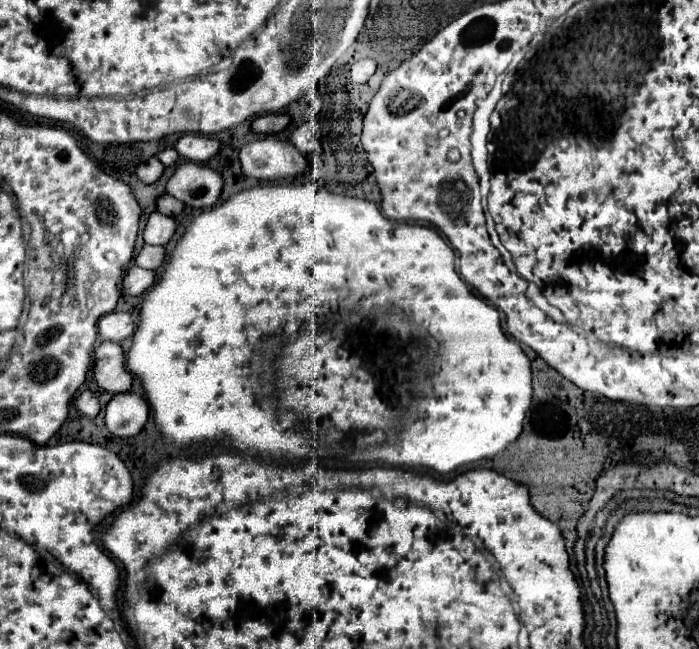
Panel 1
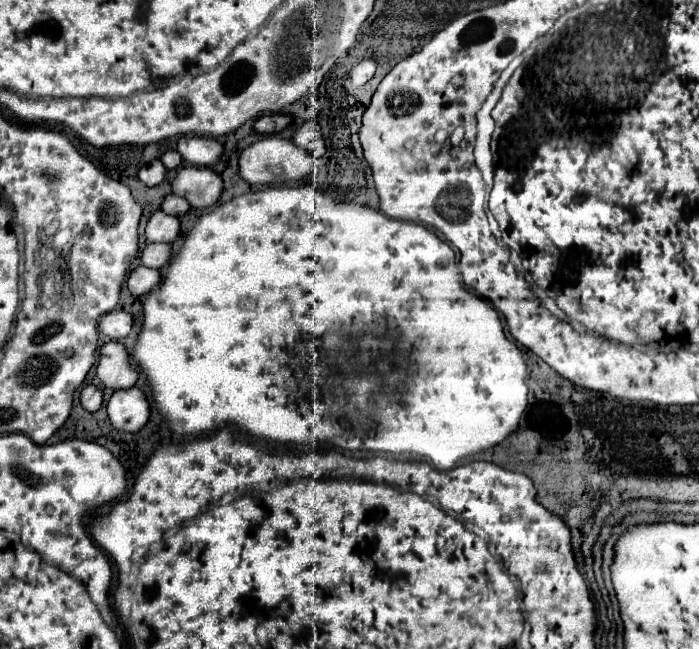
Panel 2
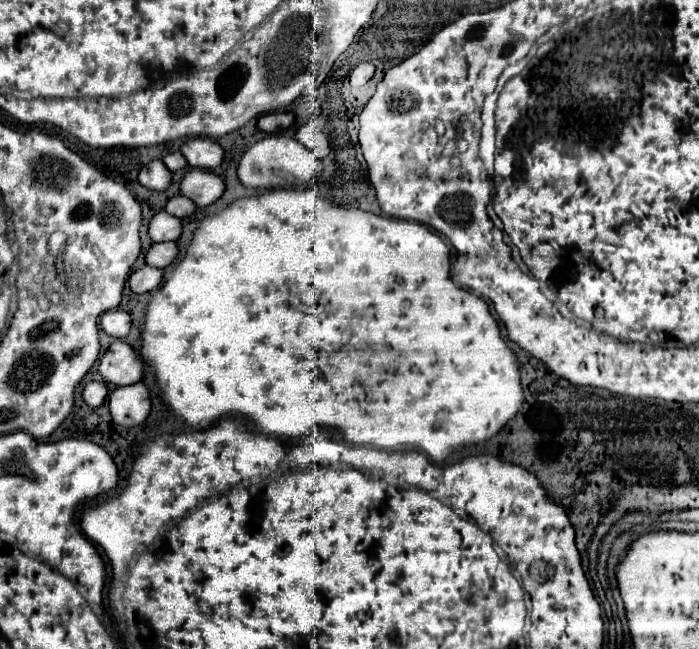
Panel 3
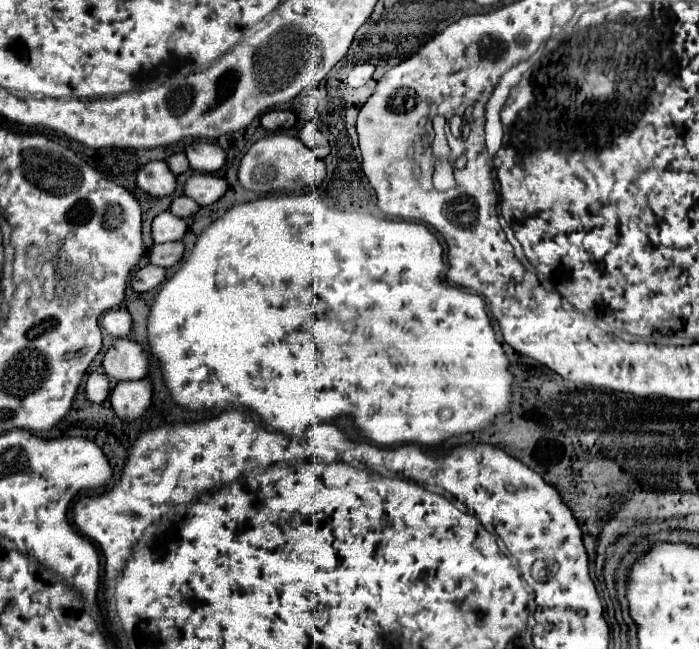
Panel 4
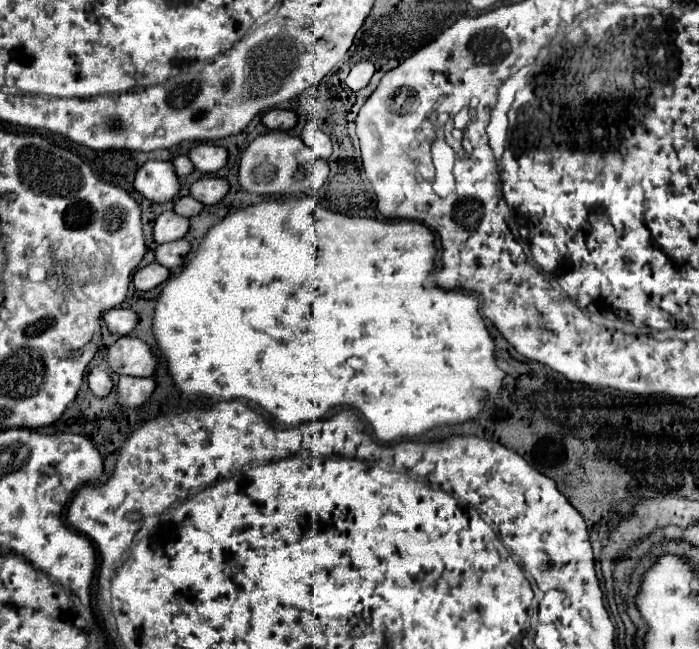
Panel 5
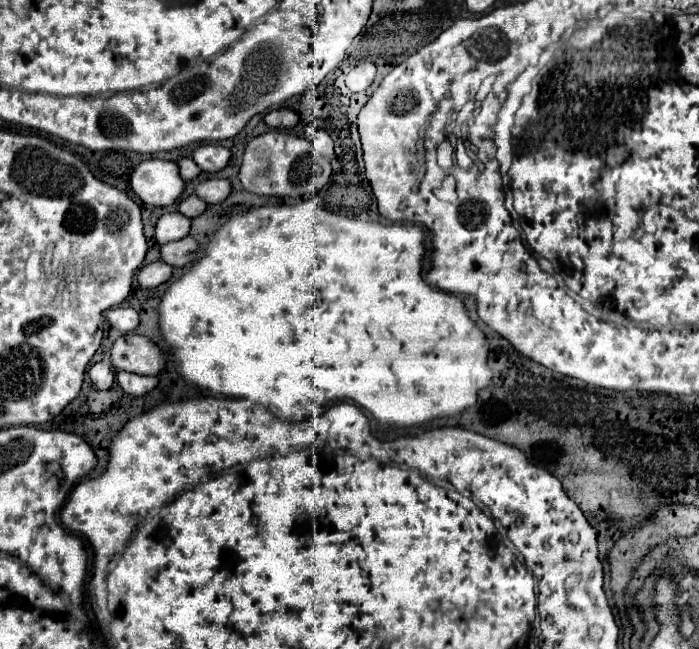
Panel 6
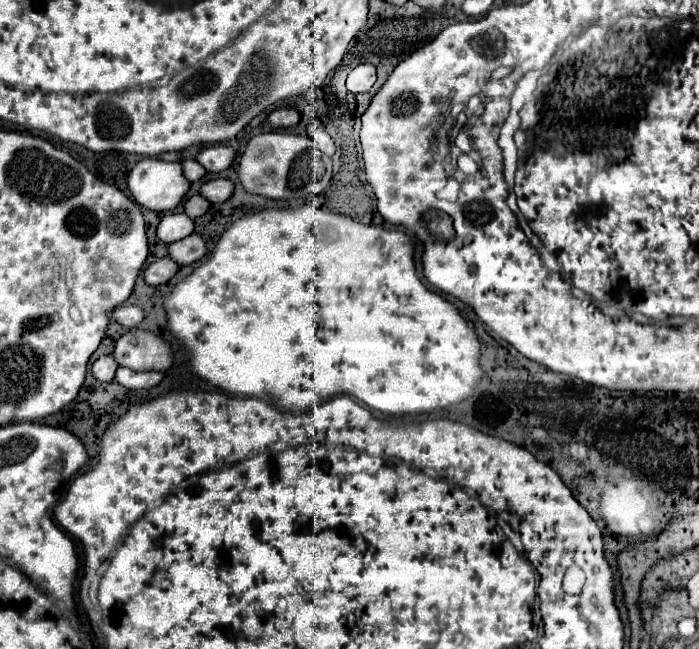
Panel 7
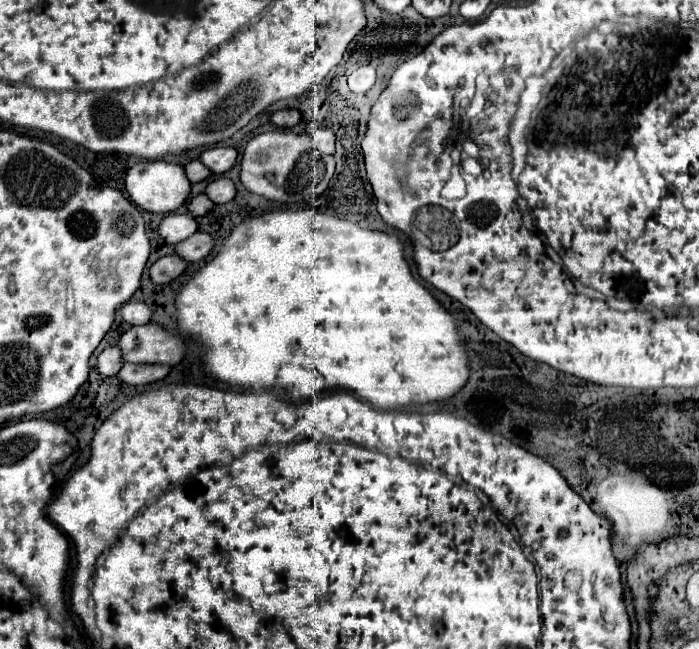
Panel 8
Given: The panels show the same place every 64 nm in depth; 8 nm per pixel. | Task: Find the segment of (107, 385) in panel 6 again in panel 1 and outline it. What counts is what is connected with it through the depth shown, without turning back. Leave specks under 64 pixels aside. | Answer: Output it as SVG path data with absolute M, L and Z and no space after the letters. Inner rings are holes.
M90 390L82 392L82 394L74 400L74 406L76 406L76 410L78 410L78 412L82 412L82 414L84 414L84 416L88 416L88 418L96 418L96 414L100 412L98 398L96 398Z

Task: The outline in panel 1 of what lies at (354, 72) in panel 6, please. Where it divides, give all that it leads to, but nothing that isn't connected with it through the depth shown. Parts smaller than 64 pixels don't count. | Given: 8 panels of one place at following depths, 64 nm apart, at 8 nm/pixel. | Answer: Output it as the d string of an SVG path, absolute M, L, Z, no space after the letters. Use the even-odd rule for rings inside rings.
M362 58L358 62L352 64L352 70L350 70L350 76L356 84L364 84L370 80L370 76L376 72L376 62L372 58Z

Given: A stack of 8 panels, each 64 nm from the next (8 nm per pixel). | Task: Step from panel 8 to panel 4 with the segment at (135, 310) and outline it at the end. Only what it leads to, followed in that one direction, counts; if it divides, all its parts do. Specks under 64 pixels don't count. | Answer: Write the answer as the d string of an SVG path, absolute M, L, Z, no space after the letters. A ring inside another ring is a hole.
M108 310L102 318L102 328L114 338L124 338L132 328L132 318L126 310Z

